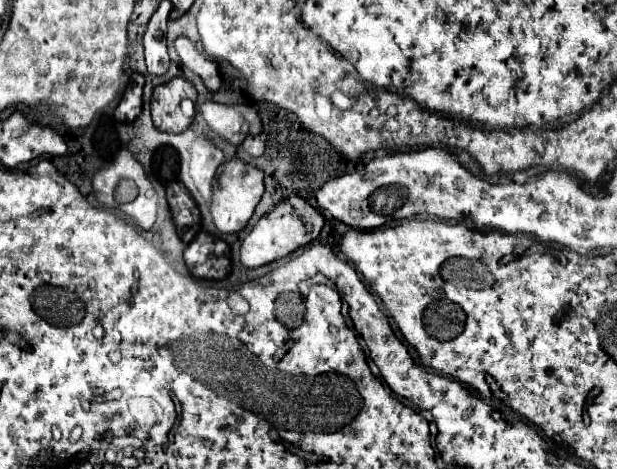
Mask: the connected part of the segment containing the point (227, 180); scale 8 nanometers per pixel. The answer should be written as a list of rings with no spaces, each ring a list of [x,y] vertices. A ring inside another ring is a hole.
[[[239,159],[225,161],[215,177],[213,185],[213,203],[211,203],[211,215],[213,223],[221,233],[239,233],[245,229],[247,221],[251,219],[257,203],[263,195],[263,171],[259,171],[253,165],[247,165]]]

